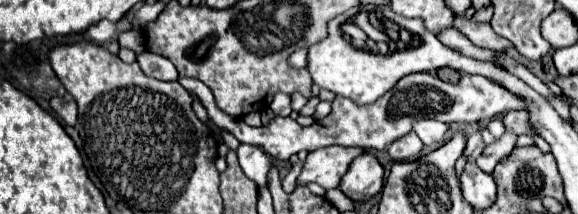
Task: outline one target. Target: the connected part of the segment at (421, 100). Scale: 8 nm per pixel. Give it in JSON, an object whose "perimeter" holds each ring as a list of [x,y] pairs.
{"perimeter":[[[414,72],[414,74],[408,74],[402,80],[398,80],[398,84],[392,90],[388,90],[384,96],[380,96],[380,100],[376,100],[376,104],[358,106],[358,104],[352,104],[348,98],[336,96],[332,102],[332,112],[326,116],[326,122],[314,122],[312,126],[302,128],[292,118],[274,118],[268,126],[252,128],[242,118],[232,118],[232,116],[220,112],[214,104],[212,92],[200,80],[180,78],[178,82],[188,92],[196,92],[196,96],[204,104],[208,116],[212,118],[212,122],[218,128],[232,132],[244,144],[260,146],[266,154],[270,154],[276,160],[288,160],[290,156],[298,154],[300,150],[312,152],[312,150],[332,146],[332,144],[360,146],[364,150],[384,150],[394,140],[412,132],[412,126],[416,120],[432,118],[432,120],[446,122],[446,124],[452,124],[452,122],[472,124],[472,122],[498,118],[510,110],[528,110],[532,106],[522,96],[512,94],[510,90],[490,82],[484,76],[462,74],[458,84],[448,84],[448,82],[442,82],[438,76],[432,76],[428,72]]]}

